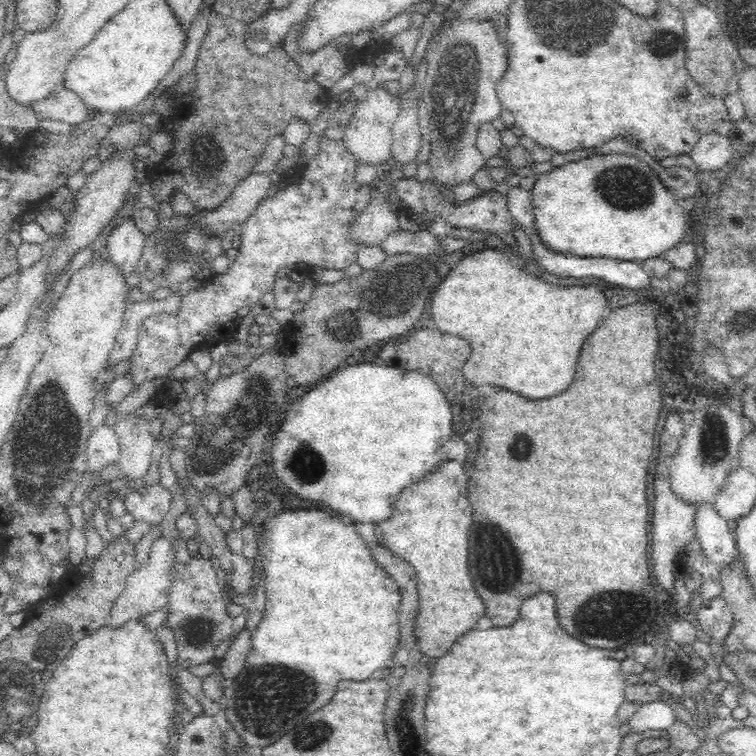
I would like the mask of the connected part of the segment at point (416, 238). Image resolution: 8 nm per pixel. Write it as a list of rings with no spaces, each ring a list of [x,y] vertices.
[[[400,228],[392,230],[376,245],[386,257],[400,253],[431,256],[442,249],[440,239],[427,230],[411,231]]]

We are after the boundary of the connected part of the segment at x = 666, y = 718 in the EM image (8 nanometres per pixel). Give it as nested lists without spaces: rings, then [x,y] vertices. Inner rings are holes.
[[[659,700],[650,702],[648,706],[642,706],[631,716],[627,722],[630,733],[634,736],[642,736],[650,730],[666,730],[676,724],[676,716],[669,706],[664,706]]]

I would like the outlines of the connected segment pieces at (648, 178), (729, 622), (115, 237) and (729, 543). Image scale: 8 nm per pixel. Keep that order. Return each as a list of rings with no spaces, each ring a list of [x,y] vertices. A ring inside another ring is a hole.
[[[604,154],[567,162],[536,177],[529,191],[533,226],[545,247],[566,256],[608,257],[625,261],[639,261],[658,256],[684,240],[688,221],[688,207],[672,194],[659,179],[656,171],[634,156]],[[602,174],[614,176],[620,186],[590,186]]]
[[[721,597],[697,609],[697,614],[700,628],[719,641],[724,642],[734,628],[734,615]]]
[[[128,214],[114,229],[108,238],[108,254],[120,267],[126,269],[126,274],[137,268],[144,245],[145,234],[136,225],[136,215]]]
[[[711,499],[695,503],[695,529],[697,540],[708,560],[719,567],[734,560],[737,553],[736,534],[728,528],[724,518]]]

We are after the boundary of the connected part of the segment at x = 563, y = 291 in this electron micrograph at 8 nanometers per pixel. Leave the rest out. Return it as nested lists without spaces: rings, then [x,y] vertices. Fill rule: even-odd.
[[[482,250],[464,256],[440,284],[432,298],[432,318],[438,322],[442,332],[460,336],[472,344],[472,356],[464,364],[463,372],[472,385],[494,384],[538,400],[558,396],[572,384],[582,346],[604,318],[604,308],[607,306],[604,298],[606,296],[600,286],[548,284],[542,278],[512,266],[506,252]]]

